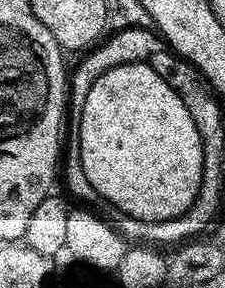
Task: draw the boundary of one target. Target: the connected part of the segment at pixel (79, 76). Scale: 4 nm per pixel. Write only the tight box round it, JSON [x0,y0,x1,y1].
[63,27,163,238]

